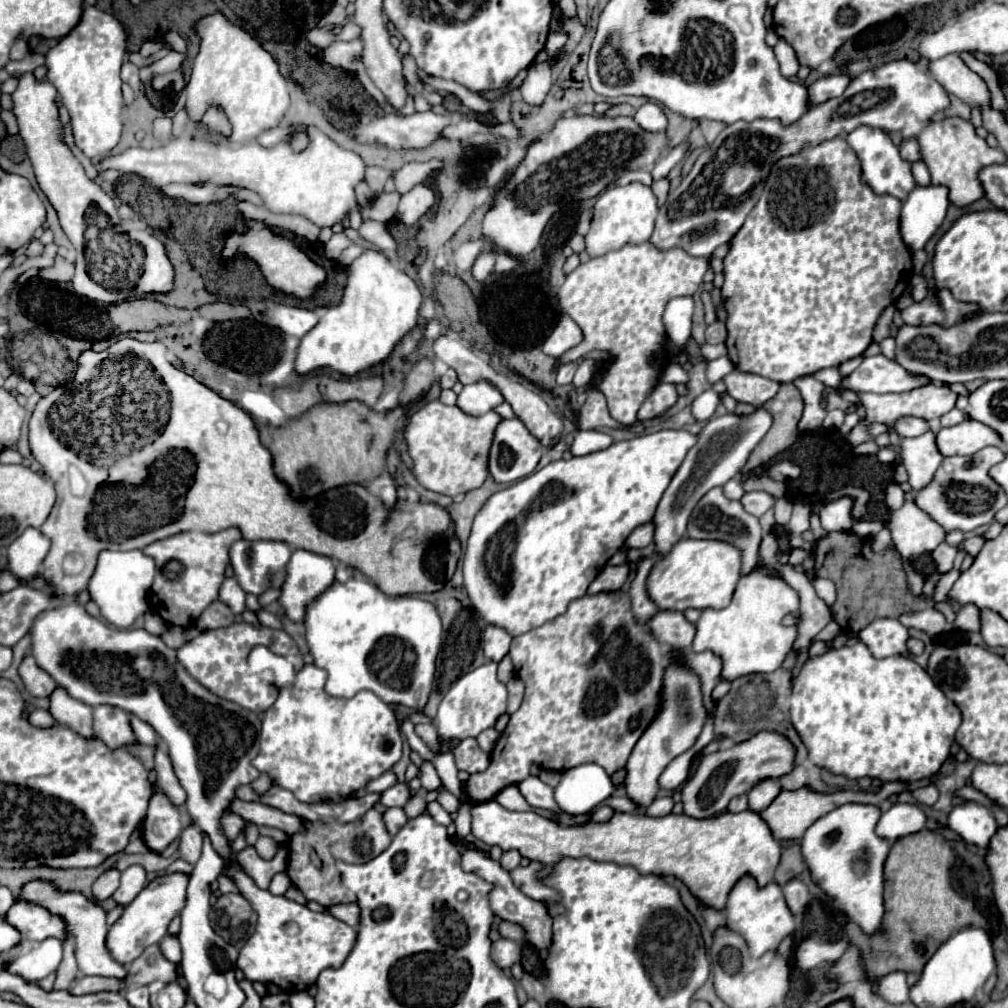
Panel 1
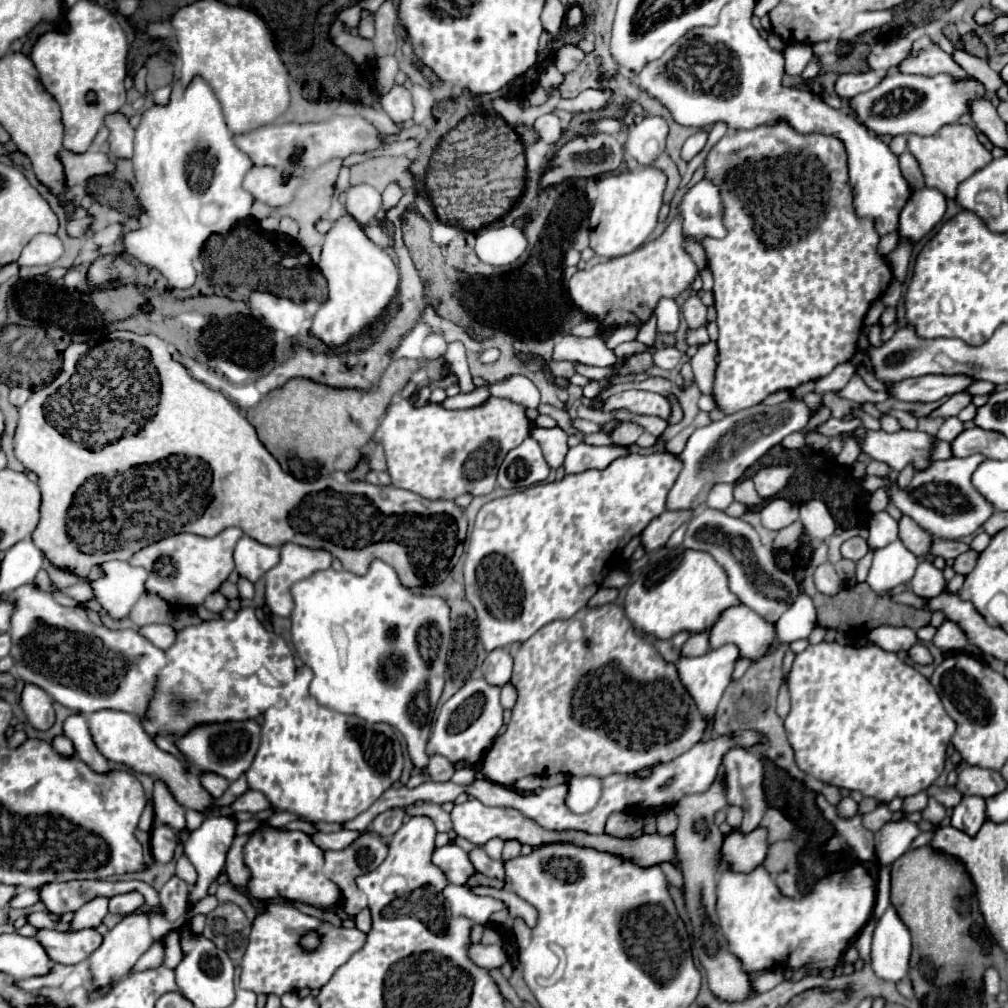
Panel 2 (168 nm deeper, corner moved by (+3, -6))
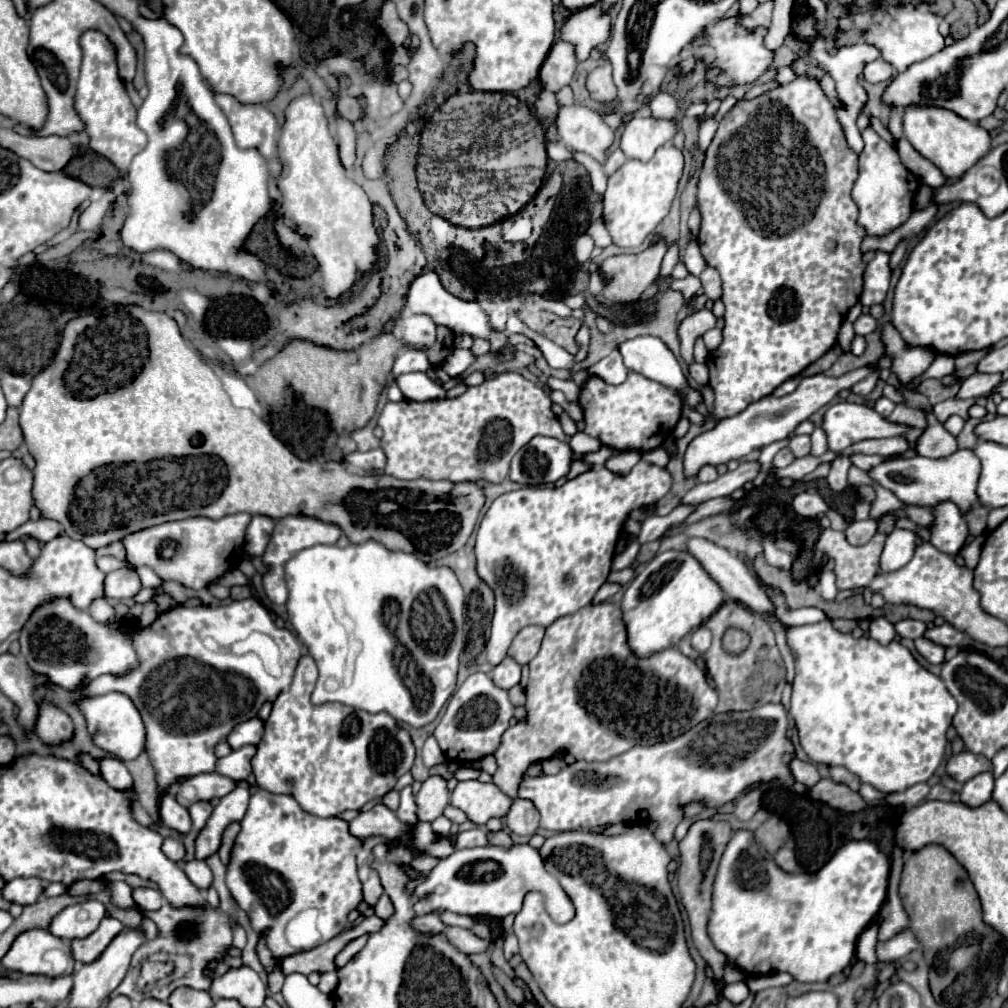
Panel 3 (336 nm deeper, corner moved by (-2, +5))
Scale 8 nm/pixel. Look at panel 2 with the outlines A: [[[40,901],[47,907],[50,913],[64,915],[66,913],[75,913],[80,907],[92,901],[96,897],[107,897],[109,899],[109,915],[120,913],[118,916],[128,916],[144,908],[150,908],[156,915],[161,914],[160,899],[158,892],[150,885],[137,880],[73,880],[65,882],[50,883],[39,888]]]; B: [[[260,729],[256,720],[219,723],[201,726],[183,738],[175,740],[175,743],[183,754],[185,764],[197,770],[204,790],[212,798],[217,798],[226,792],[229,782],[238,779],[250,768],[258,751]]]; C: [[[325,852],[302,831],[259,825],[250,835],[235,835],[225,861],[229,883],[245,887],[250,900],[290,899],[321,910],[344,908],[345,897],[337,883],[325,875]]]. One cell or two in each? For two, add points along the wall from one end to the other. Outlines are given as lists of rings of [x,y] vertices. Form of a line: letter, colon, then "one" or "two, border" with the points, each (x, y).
A: two, border (109, 900), (115, 894), (137, 890), (143, 897), (146, 906)
B: two, border (198, 773), (200, 771), (215, 771), (229, 781)
C: two, border (249, 835), (242, 848), (243, 862), (248, 869), (245, 886)

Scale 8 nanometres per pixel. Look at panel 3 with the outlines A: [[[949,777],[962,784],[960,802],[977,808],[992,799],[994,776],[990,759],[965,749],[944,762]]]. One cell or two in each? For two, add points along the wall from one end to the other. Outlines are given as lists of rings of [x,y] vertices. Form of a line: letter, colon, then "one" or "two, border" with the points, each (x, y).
A: two, border (991, 772), (982, 771), (977, 773), (962, 784)

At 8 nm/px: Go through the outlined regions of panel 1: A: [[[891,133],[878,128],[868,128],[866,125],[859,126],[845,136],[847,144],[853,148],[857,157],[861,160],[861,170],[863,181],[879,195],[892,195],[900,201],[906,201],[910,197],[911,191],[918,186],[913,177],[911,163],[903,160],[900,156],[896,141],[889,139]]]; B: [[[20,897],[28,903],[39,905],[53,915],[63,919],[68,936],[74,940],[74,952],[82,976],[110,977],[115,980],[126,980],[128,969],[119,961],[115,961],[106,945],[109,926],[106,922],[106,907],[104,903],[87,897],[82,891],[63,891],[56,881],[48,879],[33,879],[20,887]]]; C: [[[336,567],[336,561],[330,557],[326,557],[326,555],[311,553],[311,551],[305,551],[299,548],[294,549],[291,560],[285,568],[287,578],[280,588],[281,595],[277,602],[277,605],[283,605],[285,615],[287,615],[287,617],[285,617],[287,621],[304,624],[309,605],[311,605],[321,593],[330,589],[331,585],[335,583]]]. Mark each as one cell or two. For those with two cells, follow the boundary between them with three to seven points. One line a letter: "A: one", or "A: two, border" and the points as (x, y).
A: one
B: one
C: one

